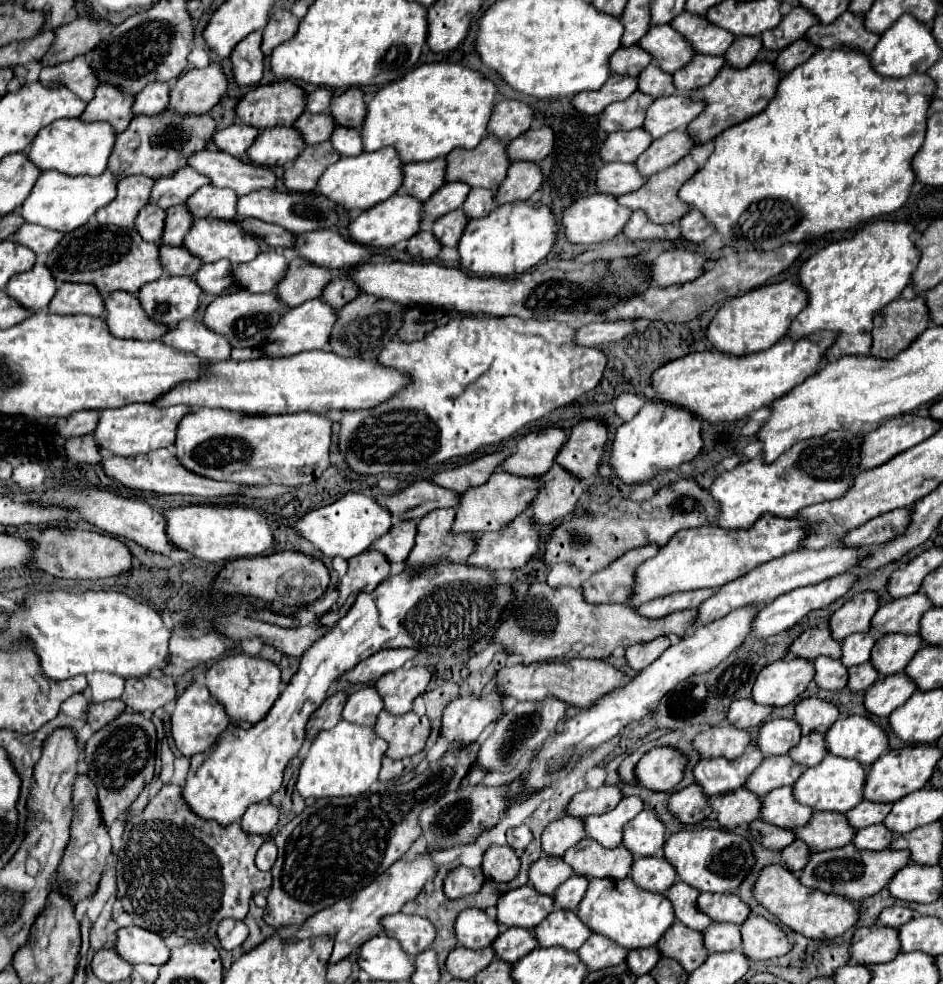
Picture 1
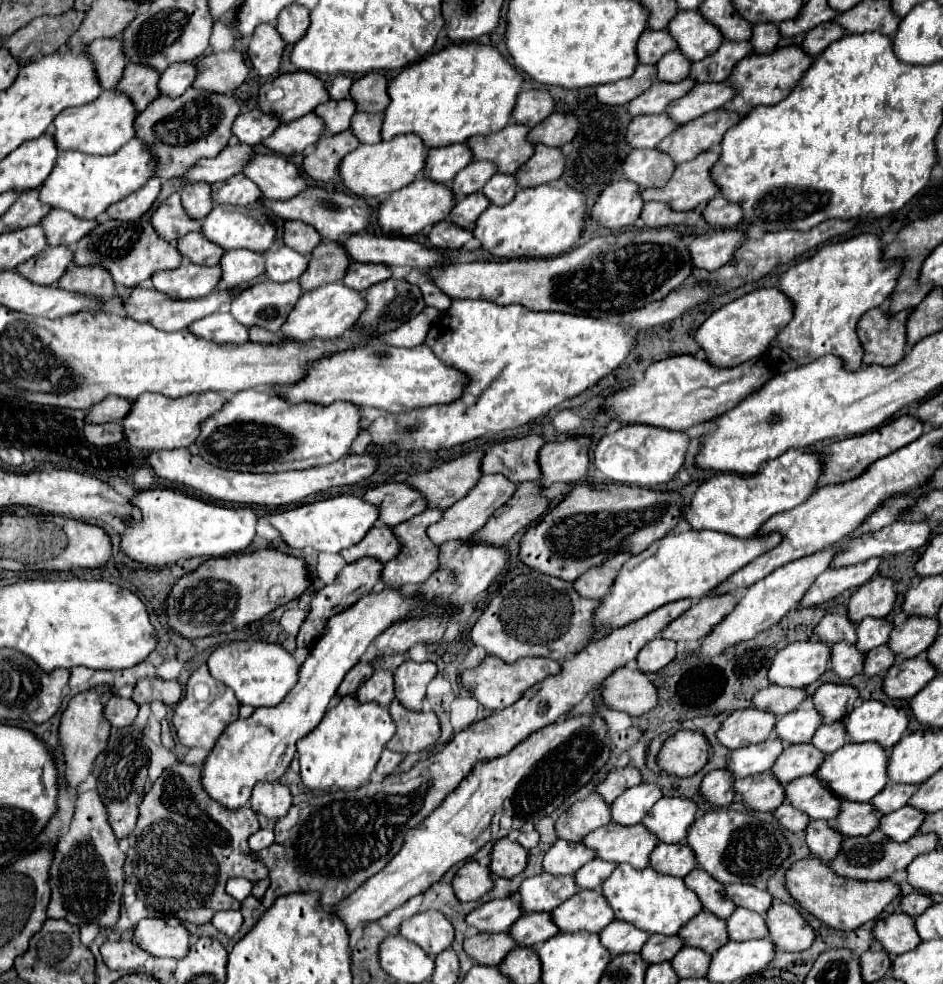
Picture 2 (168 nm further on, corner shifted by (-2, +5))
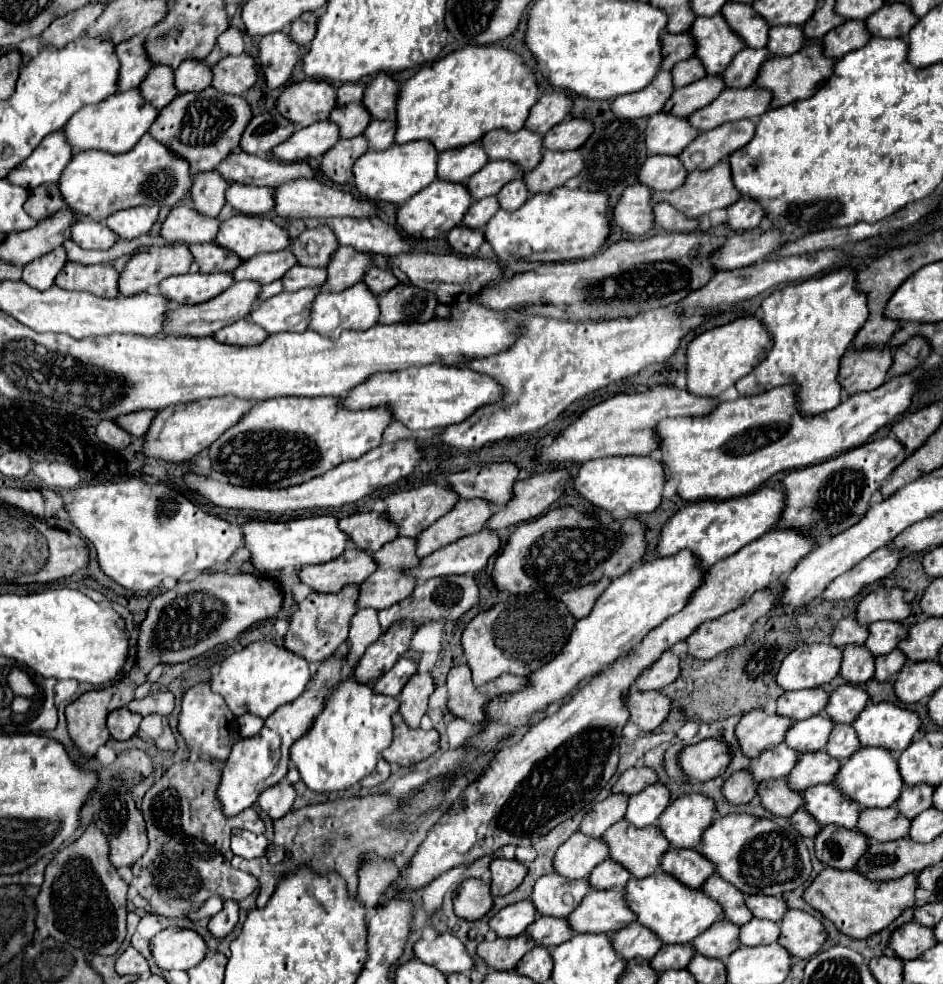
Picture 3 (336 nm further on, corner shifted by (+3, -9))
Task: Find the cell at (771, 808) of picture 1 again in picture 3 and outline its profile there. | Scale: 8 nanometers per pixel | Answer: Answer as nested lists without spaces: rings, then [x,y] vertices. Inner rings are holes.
[[[816,784],[802,792],[804,804],[802,810],[806,810],[820,826],[838,824],[842,828],[856,828],[860,806],[856,802],[850,802],[844,794],[840,794],[830,784]]]

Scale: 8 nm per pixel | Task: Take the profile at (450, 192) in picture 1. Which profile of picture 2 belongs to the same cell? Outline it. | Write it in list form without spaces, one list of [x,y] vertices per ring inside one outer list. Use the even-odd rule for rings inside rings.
[[[477,160],[471,162],[469,166],[465,166],[453,180],[451,188],[457,196],[465,196],[465,194],[473,194],[479,192],[485,182],[497,172],[495,162],[487,162],[487,160]]]

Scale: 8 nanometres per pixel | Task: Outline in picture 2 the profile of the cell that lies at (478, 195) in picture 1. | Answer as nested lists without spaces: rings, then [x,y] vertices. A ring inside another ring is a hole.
[[[495,174],[483,188],[487,198],[491,198],[491,204],[497,204],[497,206],[509,204],[515,198],[517,190],[519,186],[515,180],[515,174]]]

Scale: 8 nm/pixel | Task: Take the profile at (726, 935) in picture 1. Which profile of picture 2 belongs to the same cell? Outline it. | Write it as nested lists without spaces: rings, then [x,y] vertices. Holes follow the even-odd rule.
[[[737,908],[729,920],[727,930],[731,940],[751,940],[751,938],[767,938],[767,922],[763,914],[755,914],[747,908]]]

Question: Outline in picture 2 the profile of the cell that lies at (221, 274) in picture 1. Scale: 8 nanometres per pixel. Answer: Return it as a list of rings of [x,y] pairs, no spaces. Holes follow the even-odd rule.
[[[229,250],[221,258],[221,268],[223,268],[221,280],[227,286],[237,286],[259,278],[265,272],[265,258],[263,258],[263,252]]]

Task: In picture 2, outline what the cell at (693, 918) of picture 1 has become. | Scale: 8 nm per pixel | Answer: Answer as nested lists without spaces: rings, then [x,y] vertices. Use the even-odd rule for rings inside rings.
[[[695,868],[691,874],[685,876],[687,888],[695,890],[699,900],[703,902],[703,908],[713,910],[719,918],[729,918],[735,912],[735,902],[725,894],[725,884],[717,882],[713,876],[709,876],[703,868]]]

